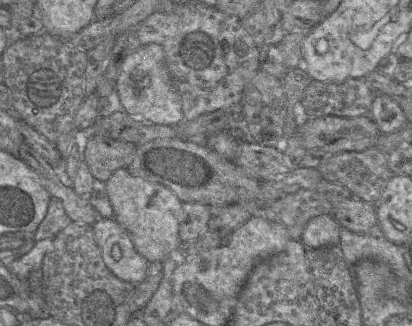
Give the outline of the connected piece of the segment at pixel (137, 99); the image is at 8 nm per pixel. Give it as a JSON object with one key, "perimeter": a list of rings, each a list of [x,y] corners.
{"perimeter":[[[142,45],[128,54],[120,67],[115,92],[122,109],[134,118],[158,125],[177,125],[184,120],[181,97],[167,72],[162,45]]]}

